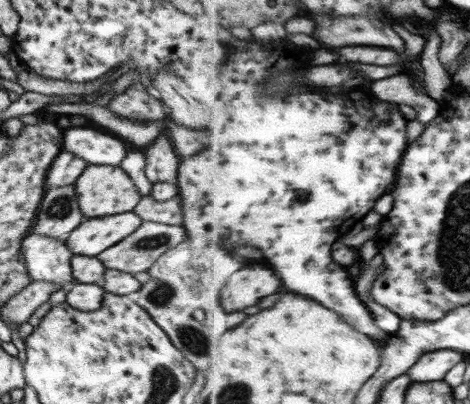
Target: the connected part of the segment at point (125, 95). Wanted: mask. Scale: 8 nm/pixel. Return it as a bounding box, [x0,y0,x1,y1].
[105,82,167,121]

